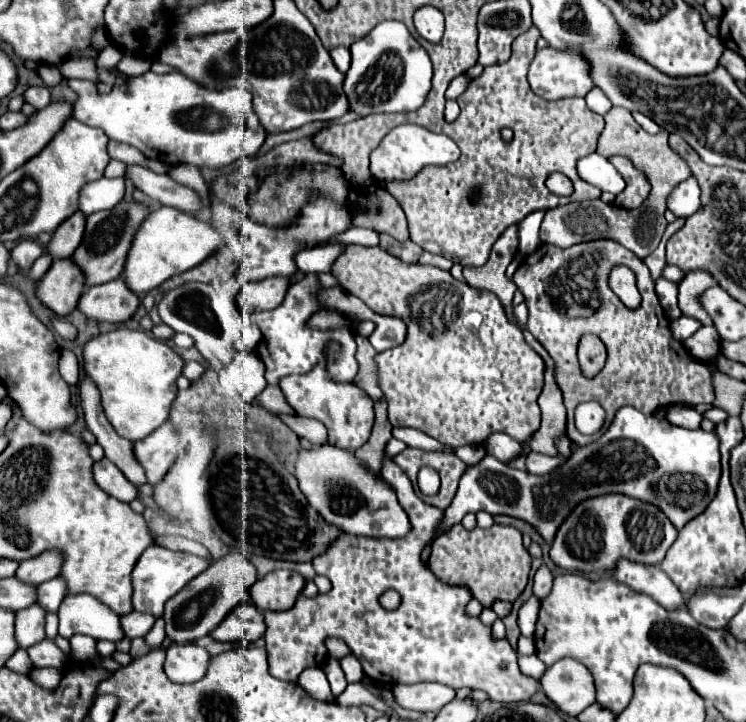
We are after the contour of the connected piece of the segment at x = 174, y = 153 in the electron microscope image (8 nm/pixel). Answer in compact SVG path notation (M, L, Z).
M147 72L123 86L113 86L109 94L99 94L95 84L87 80L67 80L67 84L79 94L73 106L77 120L103 128L111 140L135 146L147 158L167 160L165 164L169 166L193 164L197 168L221 168L237 162L241 156L257 154L267 136L253 110L249 90L209 90L181 72L163 76Z

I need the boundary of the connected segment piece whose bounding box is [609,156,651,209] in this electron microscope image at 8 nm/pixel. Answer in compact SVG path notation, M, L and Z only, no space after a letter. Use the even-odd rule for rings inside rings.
M609 156L609 162L619 170L619 174L627 182L627 188L617 196L615 204L626 209L635 209L641 206L651 190L645 174L639 168L635 168L635 164L625 156Z

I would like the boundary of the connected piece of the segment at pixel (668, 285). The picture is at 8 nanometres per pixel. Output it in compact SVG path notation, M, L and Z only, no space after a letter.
M659 278L657 280L657 296L659 296L661 306L663 306L669 320L681 318L681 310L677 306L677 284L675 282Z

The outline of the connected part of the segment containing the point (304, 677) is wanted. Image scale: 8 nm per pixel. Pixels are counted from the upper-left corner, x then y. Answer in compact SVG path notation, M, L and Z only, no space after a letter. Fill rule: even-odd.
M319 666L305 668L305 670L299 674L297 684L299 684L307 694L311 694L311 696L317 698L317 700L323 700L323 702L333 702L333 700L335 700L333 694L331 694L327 676L325 676L323 668L319 668Z

